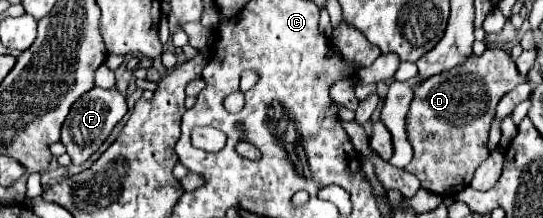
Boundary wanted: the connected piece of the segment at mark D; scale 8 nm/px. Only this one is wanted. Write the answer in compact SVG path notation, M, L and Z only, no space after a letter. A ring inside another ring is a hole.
M487 48L481 56L471 54L459 68L417 82L407 112L407 136L415 154L405 170L415 174L425 190L439 196L451 196L467 188L477 166L489 156L489 126L499 100L525 80L527 76L517 72L505 50Z

